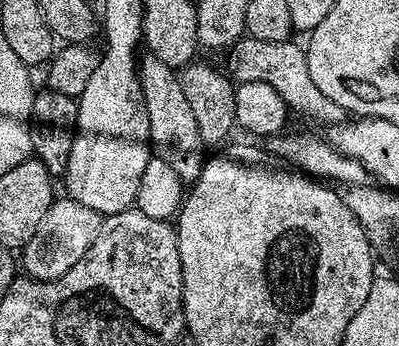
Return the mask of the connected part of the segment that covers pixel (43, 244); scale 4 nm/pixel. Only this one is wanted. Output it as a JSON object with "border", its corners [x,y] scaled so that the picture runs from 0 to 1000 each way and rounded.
{"border":[[[185,566],[140,569],[130,581],[123,613],[103,636],[93,671],[83,671],[83,694],[73,694],[53,717],[53,780],[70,803],[90,803],[105,815],[143,809],[233,717],[233,694],[243,694],[243,671],[253,671],[261,621],[233,613],[233,601],[213,601]]]}

